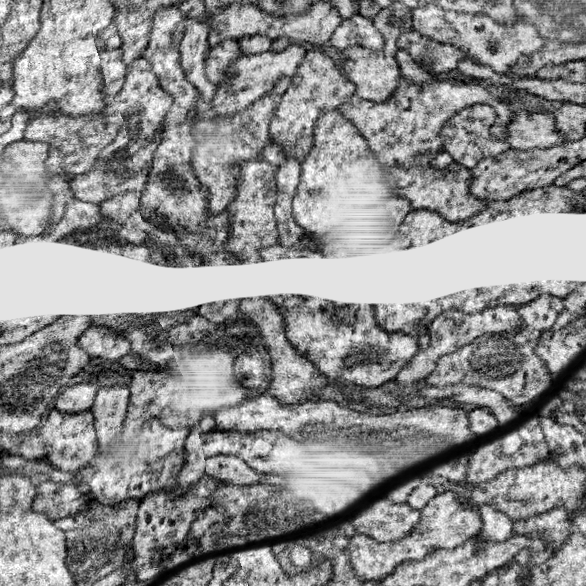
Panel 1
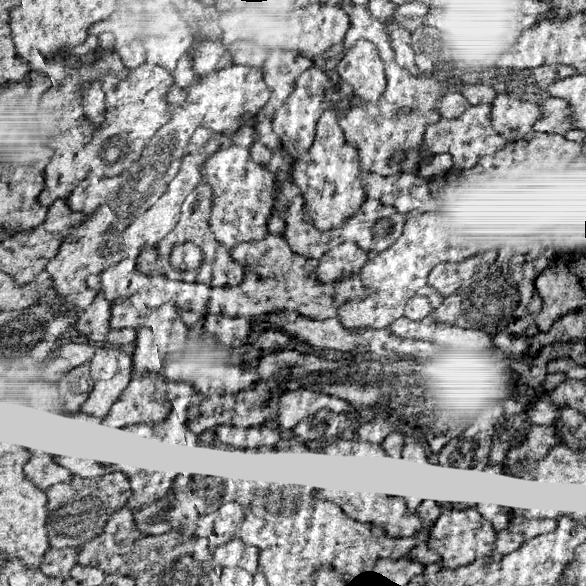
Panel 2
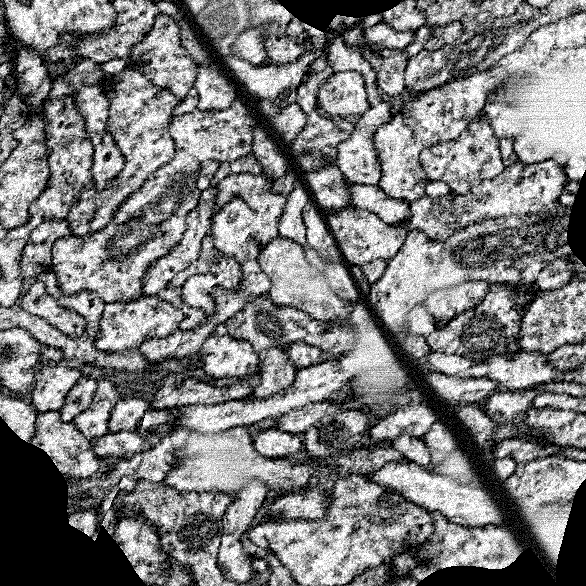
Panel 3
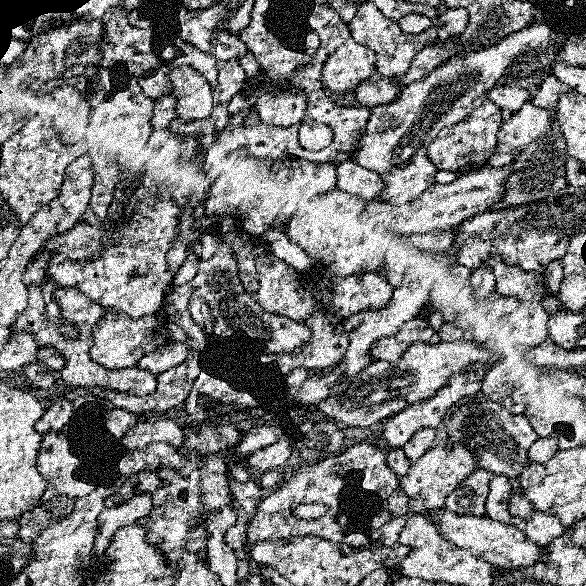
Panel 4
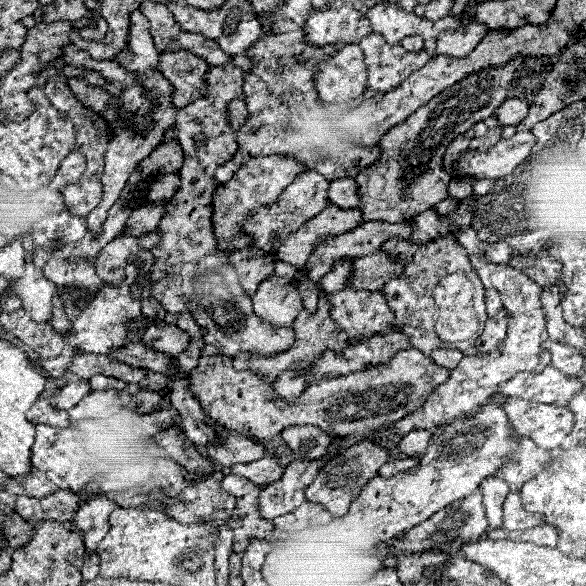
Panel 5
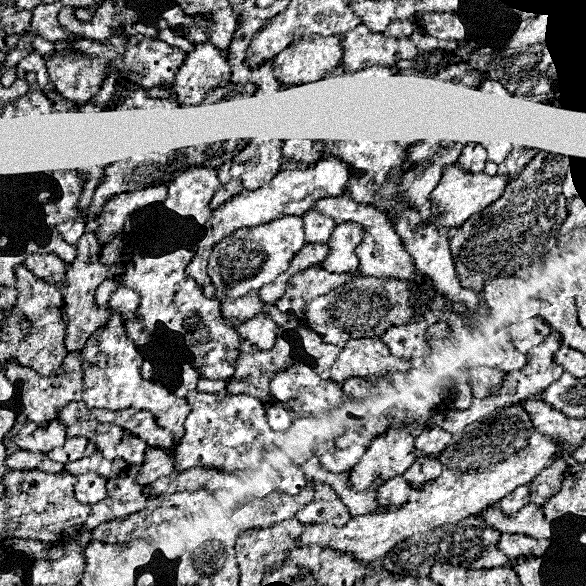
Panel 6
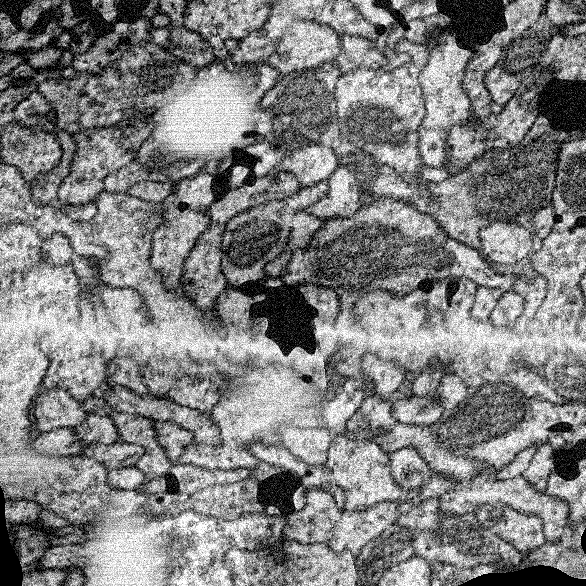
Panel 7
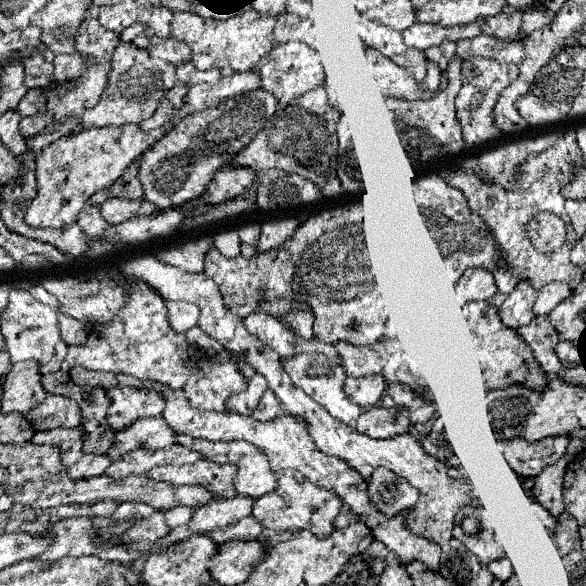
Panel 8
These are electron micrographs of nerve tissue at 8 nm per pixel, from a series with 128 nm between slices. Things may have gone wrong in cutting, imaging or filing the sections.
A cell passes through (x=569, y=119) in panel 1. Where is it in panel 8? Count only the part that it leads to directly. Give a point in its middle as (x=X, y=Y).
(x=483, y=79)

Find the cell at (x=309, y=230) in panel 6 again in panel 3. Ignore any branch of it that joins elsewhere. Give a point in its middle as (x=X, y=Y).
(x=371, y=198)

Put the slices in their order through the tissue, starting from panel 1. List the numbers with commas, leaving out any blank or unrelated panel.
1, 2, 3, 4, 5, 6, 7, 8

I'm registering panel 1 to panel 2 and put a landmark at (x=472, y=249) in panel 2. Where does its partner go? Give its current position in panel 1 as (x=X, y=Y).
(x=479, y=308)

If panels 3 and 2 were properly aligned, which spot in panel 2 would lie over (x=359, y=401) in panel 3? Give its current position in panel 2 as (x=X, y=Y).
(x=336, y=393)

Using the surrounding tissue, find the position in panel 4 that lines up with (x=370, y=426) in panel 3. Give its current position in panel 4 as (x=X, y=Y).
(x=355, y=439)

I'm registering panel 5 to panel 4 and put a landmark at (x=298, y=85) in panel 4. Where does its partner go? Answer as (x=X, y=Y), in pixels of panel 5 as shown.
(x=302, y=102)

